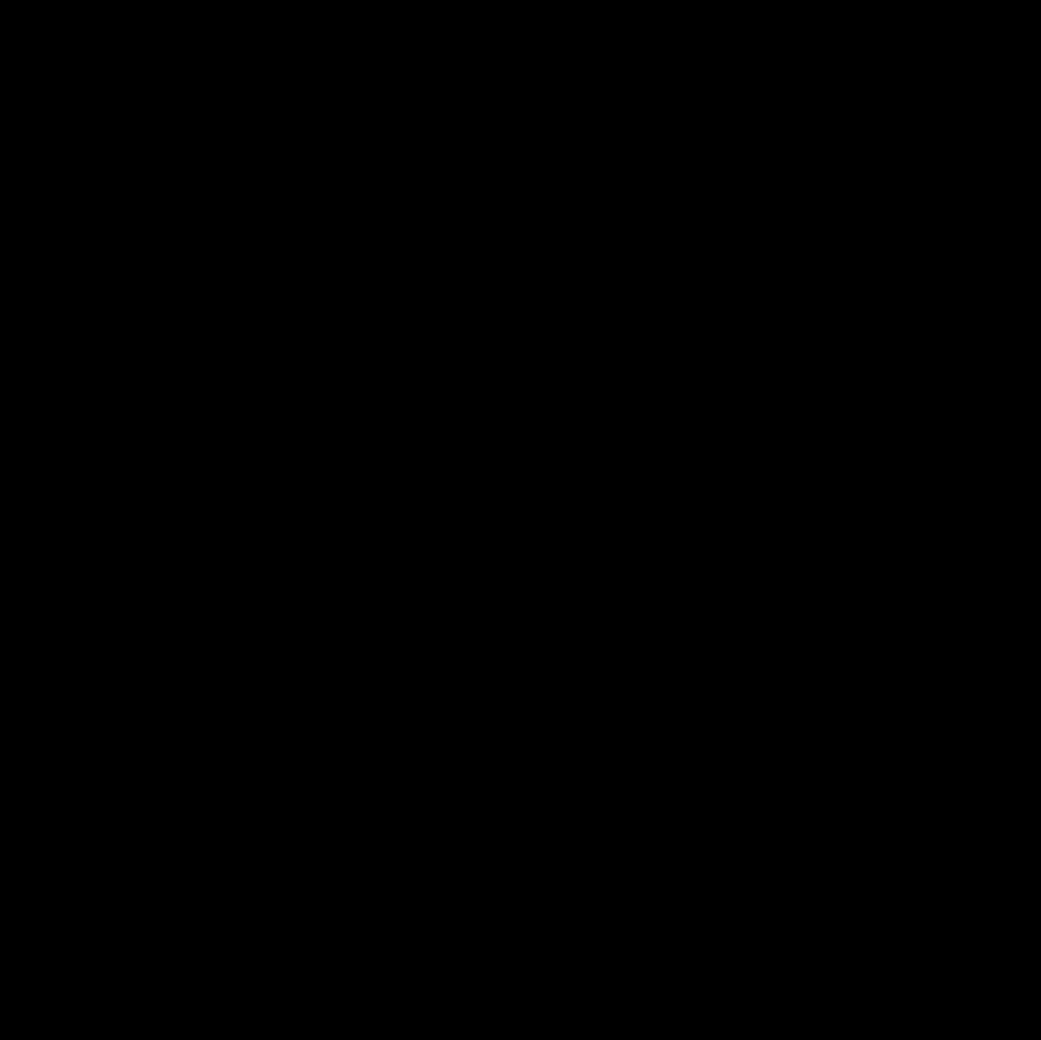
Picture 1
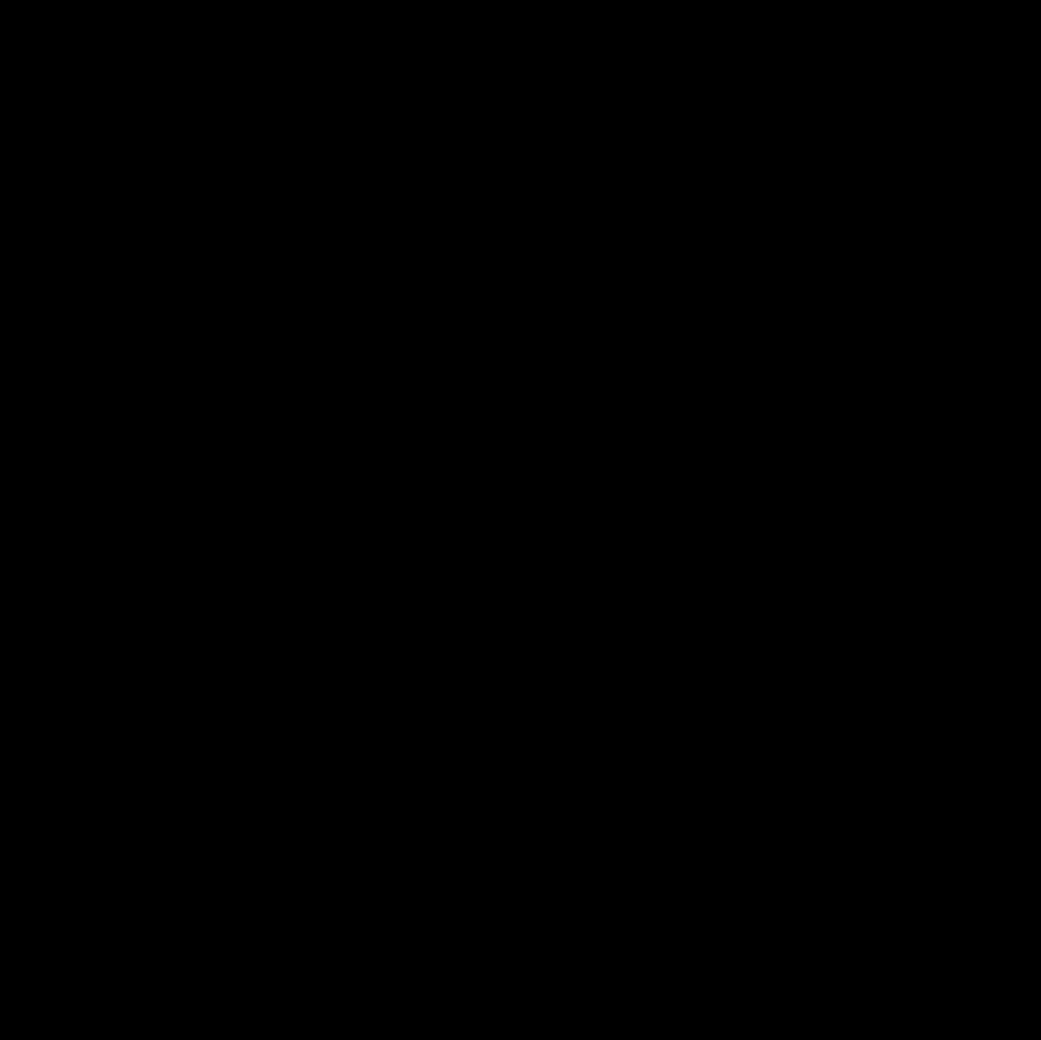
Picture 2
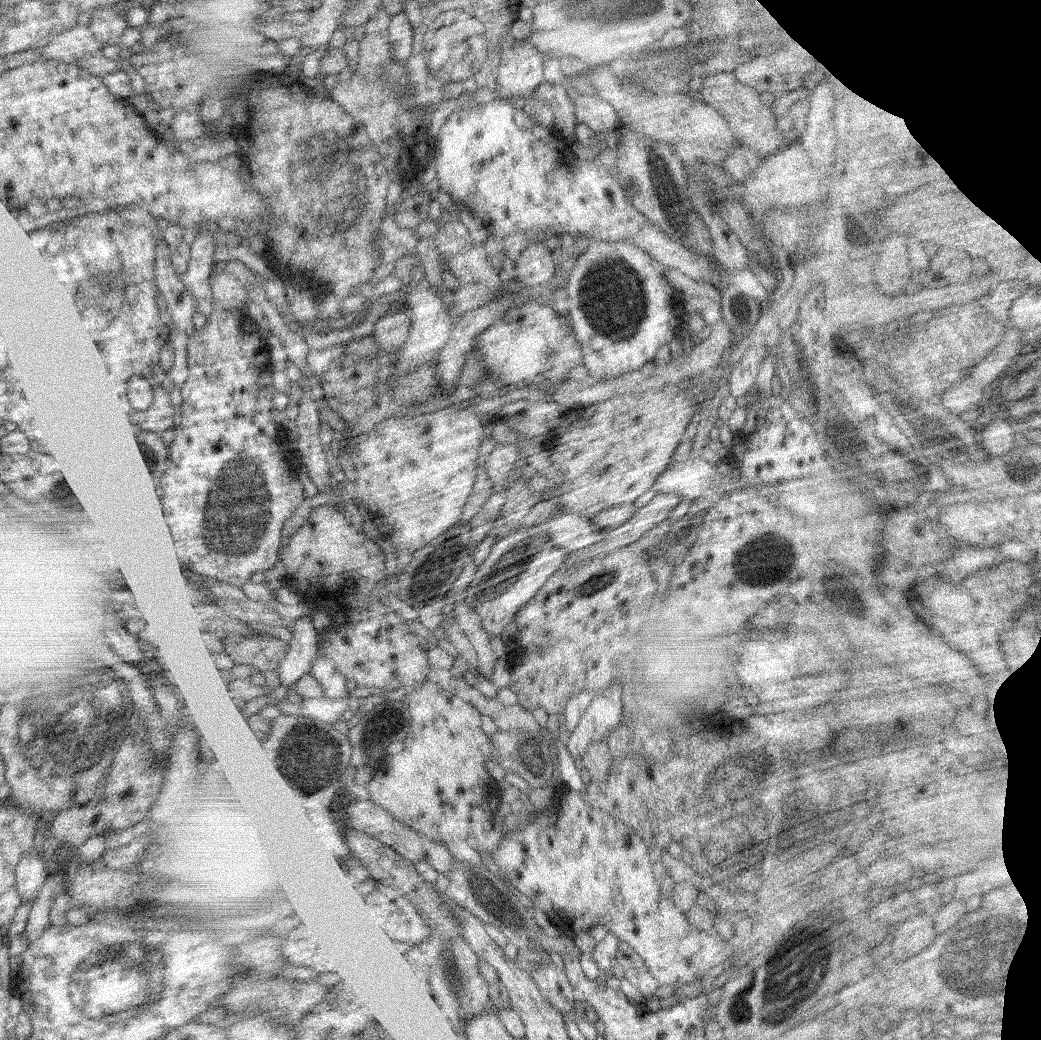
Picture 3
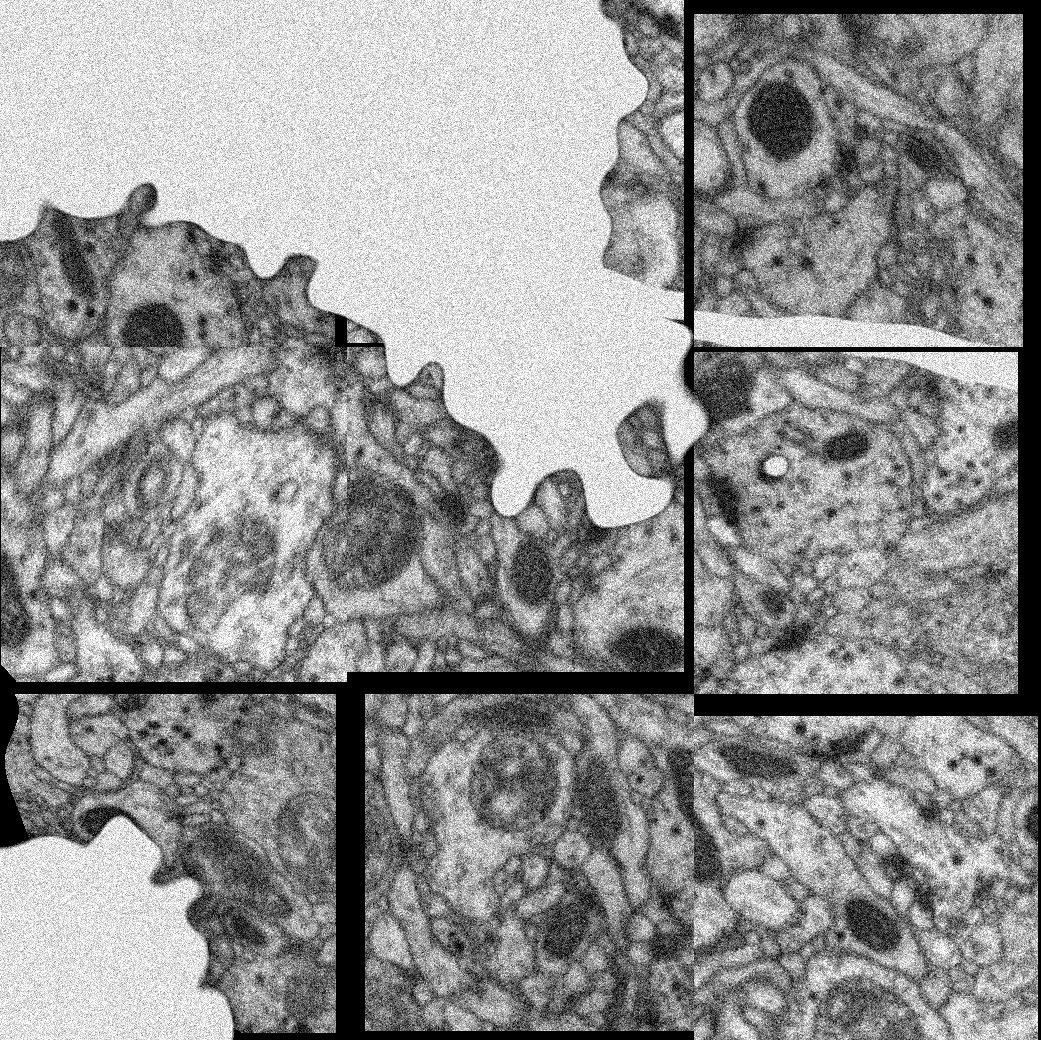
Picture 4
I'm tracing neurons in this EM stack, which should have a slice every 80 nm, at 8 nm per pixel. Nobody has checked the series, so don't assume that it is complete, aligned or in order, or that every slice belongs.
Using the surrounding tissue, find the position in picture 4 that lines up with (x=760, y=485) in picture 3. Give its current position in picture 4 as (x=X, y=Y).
(x=999, y=327)

